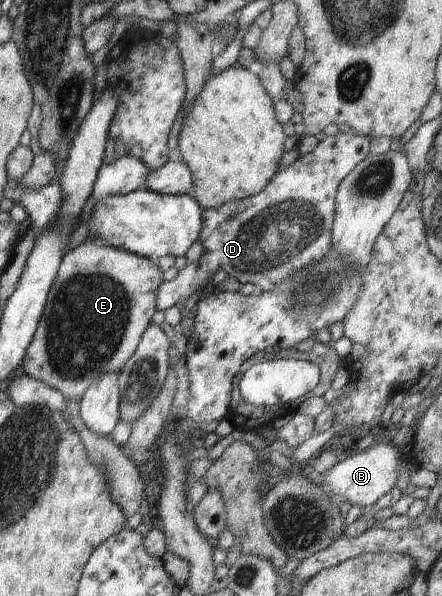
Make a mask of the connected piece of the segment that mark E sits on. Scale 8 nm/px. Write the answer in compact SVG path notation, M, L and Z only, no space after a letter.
M85 241L62 258L50 288L34 337L27 347L19 371L58 390L65 398L78 400L88 386L106 372L118 372L132 357L144 330L157 311L156 296L163 271L147 257Z

